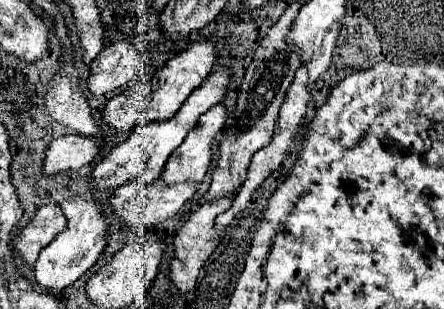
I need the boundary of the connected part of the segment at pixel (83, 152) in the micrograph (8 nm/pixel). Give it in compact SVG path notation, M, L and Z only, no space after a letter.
M78 133L54 139L46 149L42 173L54 175L64 169L78 169L90 163L102 151L102 145L104 143L100 139L78 135Z

